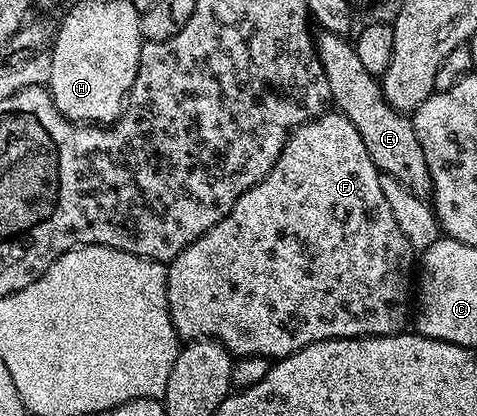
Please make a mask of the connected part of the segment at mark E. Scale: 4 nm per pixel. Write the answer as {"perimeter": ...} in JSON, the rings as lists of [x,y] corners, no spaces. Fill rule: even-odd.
{"perimeter":[[[321,31],[316,36],[315,46],[320,65],[327,74],[332,104],[355,125],[377,170],[399,181],[416,196],[430,196],[433,178],[430,177],[422,145],[415,136],[413,122],[406,114],[394,110],[386,101],[378,78],[364,68],[356,46],[348,38],[329,31]]]}

